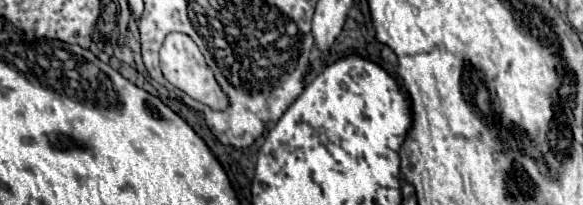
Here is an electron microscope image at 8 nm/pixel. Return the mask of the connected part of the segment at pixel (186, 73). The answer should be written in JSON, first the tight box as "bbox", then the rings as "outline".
{"bbox":[161,33,229,111],"outline":[[[169,33],[165,37],[165,43],[161,47],[161,71],[171,85],[181,89],[183,93],[193,97],[195,101],[199,101],[215,111],[225,111],[229,107],[229,97],[219,87],[219,83],[217,83],[211,67],[207,65],[203,53],[195,45],[195,41],[191,37],[187,37],[185,33]]]}

